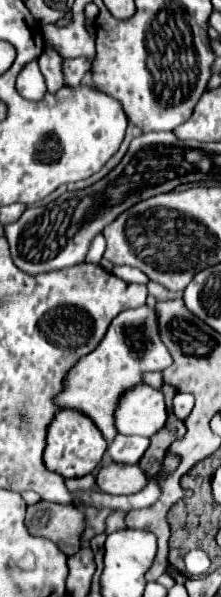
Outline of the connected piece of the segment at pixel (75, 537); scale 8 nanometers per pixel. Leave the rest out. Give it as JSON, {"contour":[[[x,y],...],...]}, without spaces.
{"contour":[[[37,502],[33,506],[29,506],[27,518],[25,518],[25,526],[33,536],[43,536],[49,538],[51,542],[55,542],[67,556],[75,554],[81,548],[81,536],[85,532],[85,510],[81,506],[73,506],[73,504],[55,504],[55,502]]]}

